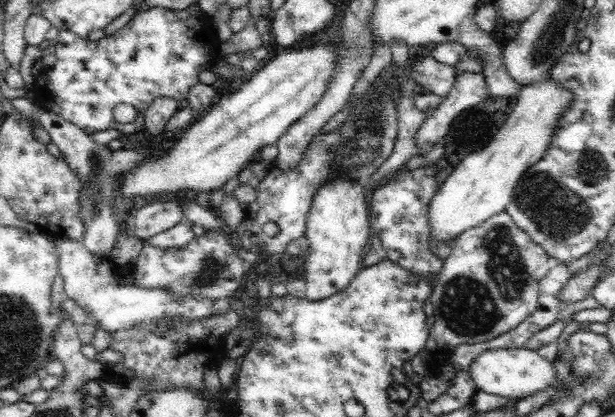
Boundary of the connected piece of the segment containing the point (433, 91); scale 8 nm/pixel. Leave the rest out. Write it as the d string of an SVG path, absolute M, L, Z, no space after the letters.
M431 55L410 63L409 77L415 85L422 87L423 94L447 97L449 90L454 86L455 67L443 65L435 61Z

